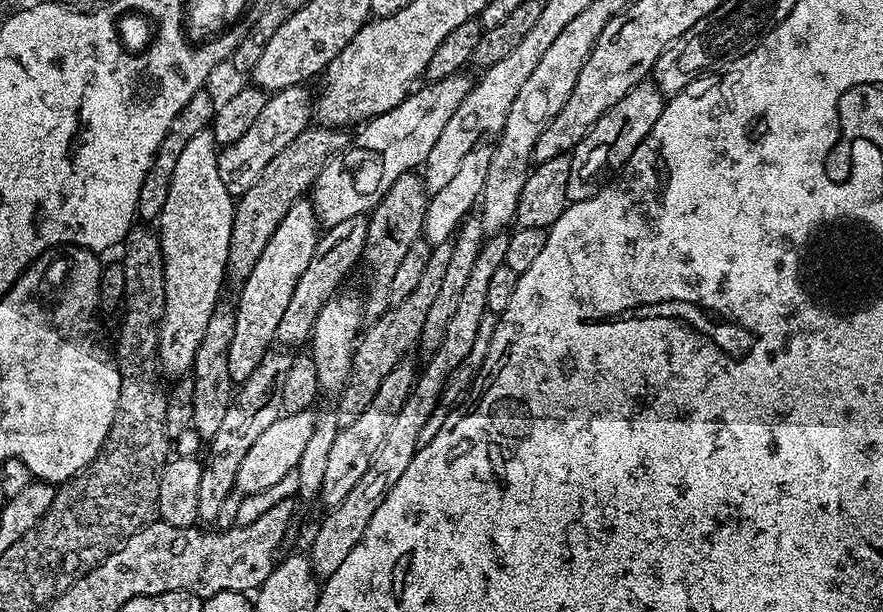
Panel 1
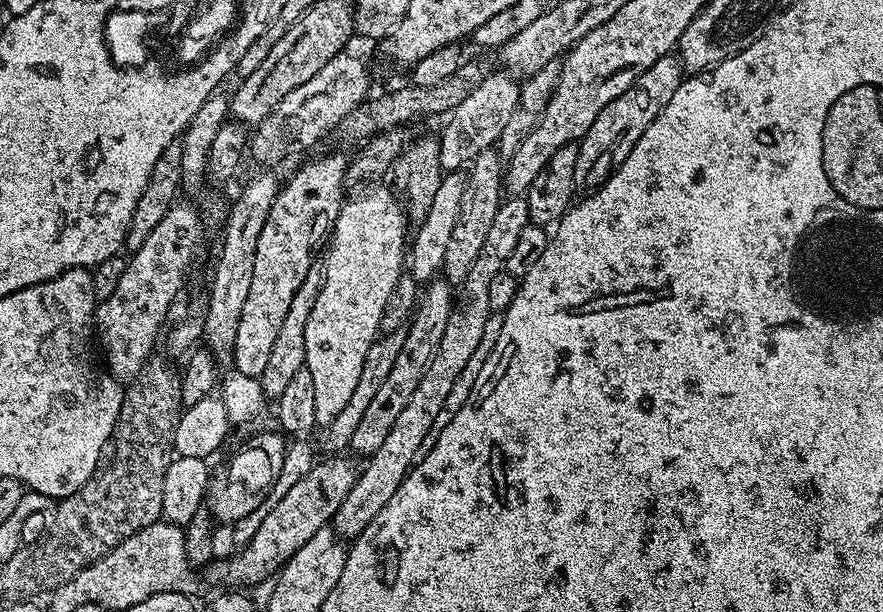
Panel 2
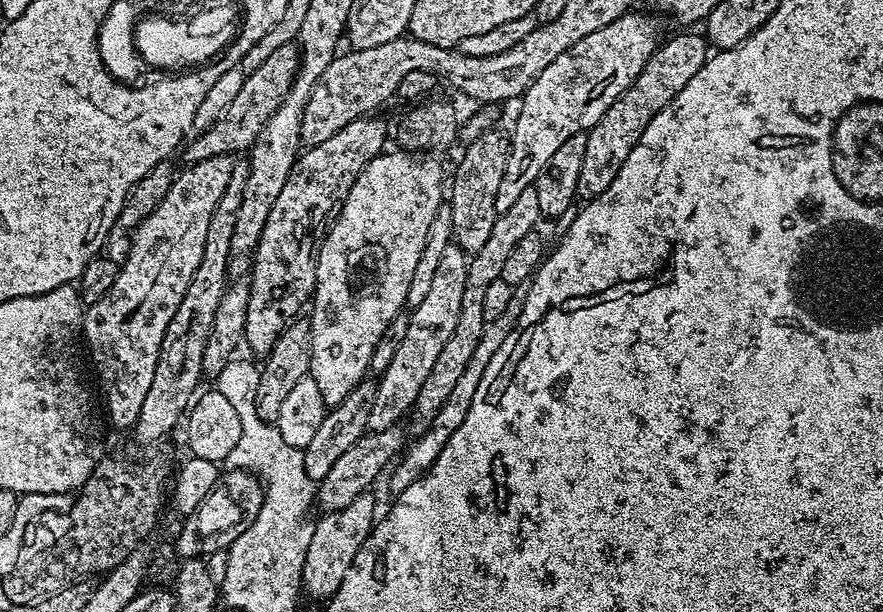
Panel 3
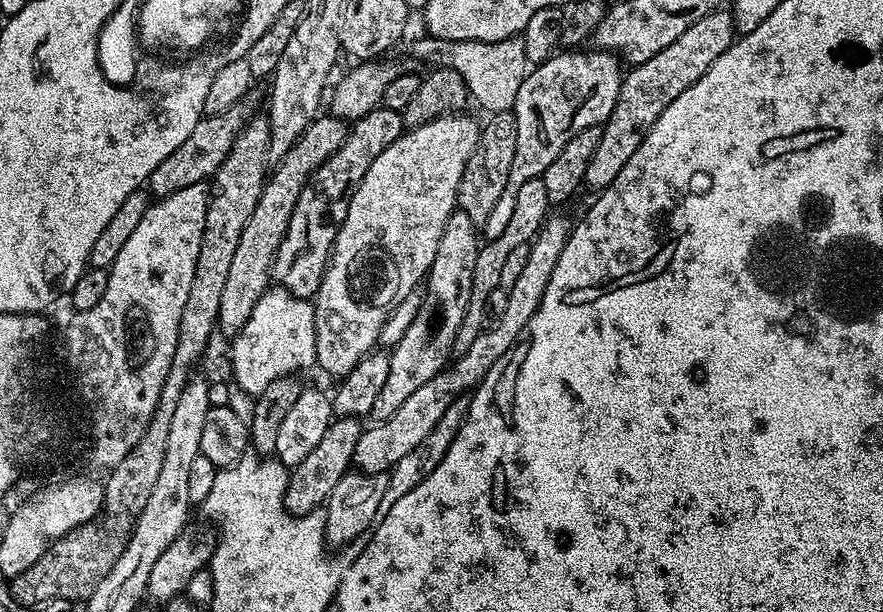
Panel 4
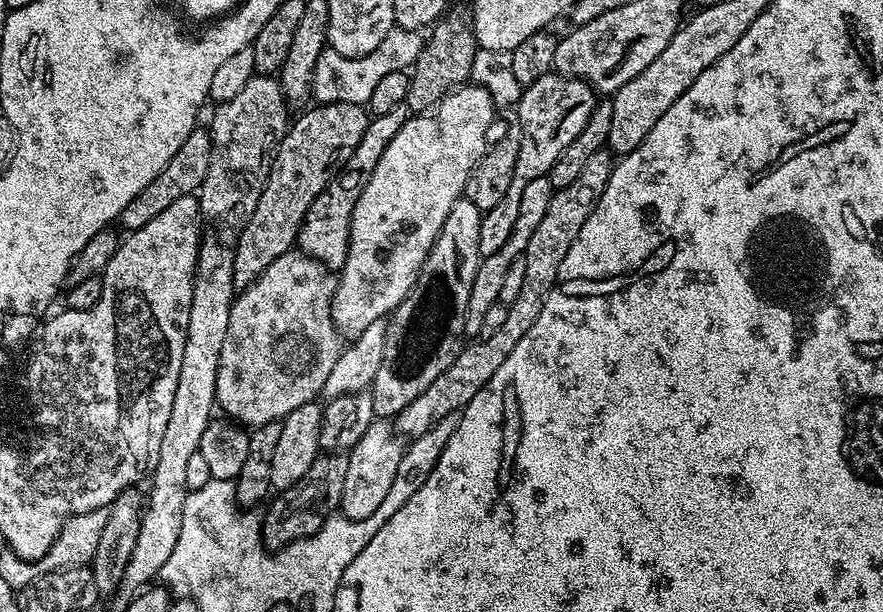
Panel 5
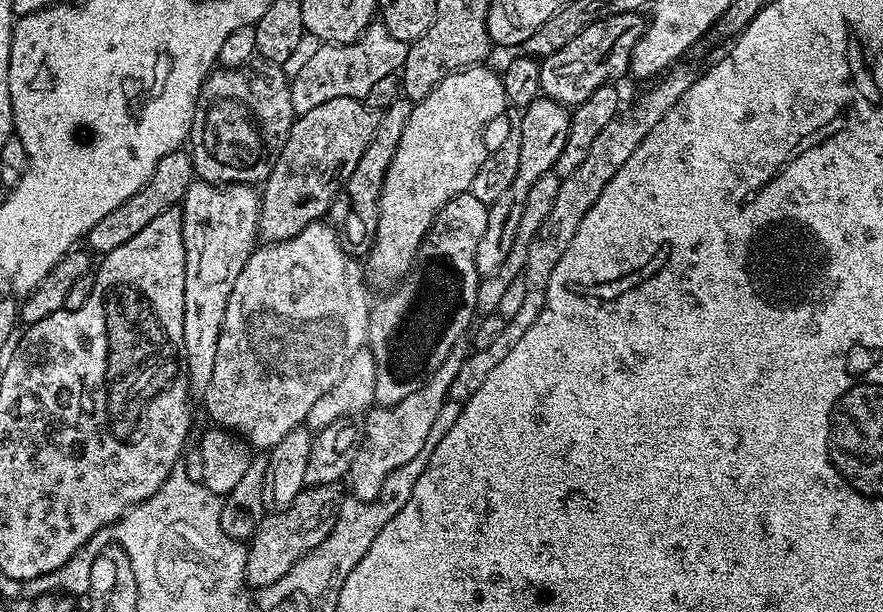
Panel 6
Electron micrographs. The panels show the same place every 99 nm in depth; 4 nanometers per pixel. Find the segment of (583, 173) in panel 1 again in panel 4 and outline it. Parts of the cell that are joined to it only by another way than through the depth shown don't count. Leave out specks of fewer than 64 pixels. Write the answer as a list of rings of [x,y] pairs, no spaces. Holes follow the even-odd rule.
[[[717,10],[706,14],[706,18],[698,18],[694,26],[686,29],[679,38],[674,38],[666,50],[658,50],[654,58],[646,62],[629,67],[626,75],[620,81],[618,98],[614,102],[614,110],[608,115],[602,125],[602,138],[598,141],[598,150],[590,158],[590,166],[586,166],[586,178],[584,184],[587,187],[603,190],[618,178],[622,166],[630,162],[634,150],[642,146],[642,138],[658,122],[662,110],[678,98],[710,66],[722,53],[734,42],[734,29],[732,27],[732,14],[728,10]]]

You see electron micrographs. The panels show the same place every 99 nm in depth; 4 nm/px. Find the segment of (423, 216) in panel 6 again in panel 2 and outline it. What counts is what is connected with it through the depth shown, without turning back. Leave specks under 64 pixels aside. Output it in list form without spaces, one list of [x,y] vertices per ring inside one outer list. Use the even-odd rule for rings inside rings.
[[[376,186],[365,187],[368,189],[358,193],[353,200],[352,197],[345,199],[344,205],[340,207],[336,223],[332,225],[328,253],[325,254],[322,265],[322,290],[306,321],[304,366],[310,370],[310,378],[314,378],[314,414],[317,425],[324,430],[327,430],[330,422],[334,422],[334,418],[338,418],[338,414],[342,414],[342,410],[346,410],[354,389],[358,386],[358,377],[362,375],[366,350],[370,350],[370,346],[381,335],[380,323],[386,302],[389,301],[390,294],[394,294],[394,286],[398,284],[398,278],[406,268],[406,241],[410,236],[410,221],[391,187],[372,187]]]

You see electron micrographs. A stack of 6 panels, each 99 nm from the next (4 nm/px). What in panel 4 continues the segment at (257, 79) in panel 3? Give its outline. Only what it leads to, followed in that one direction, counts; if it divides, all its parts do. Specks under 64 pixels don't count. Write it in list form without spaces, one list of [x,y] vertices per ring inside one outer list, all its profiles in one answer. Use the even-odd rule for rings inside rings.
[[[252,94],[245,96],[222,114],[204,116],[200,119],[198,126],[194,126],[190,138],[186,138],[186,142],[182,142],[182,146],[178,146],[178,150],[174,150],[170,158],[158,162],[158,170],[154,170],[154,174],[150,174],[148,179],[147,191],[153,197],[159,198],[174,194],[174,190],[182,190],[182,186],[194,186],[211,181],[222,166],[222,162],[226,162],[226,154],[230,154],[238,134],[257,111],[254,96]]]

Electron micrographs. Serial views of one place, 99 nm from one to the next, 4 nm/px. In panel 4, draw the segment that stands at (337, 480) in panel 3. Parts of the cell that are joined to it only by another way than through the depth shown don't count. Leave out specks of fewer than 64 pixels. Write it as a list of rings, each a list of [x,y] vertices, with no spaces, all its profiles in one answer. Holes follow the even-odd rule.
[[[549,215],[540,231],[532,237],[528,244],[528,257],[522,275],[514,281],[514,286],[507,289],[508,301],[506,314],[491,321],[490,326],[474,338],[474,346],[465,353],[466,365],[458,369],[455,363],[449,363],[426,386],[418,386],[402,406],[390,418],[373,423],[373,428],[365,427],[358,438],[358,446],[354,450],[353,465],[361,472],[391,472],[392,468],[406,454],[410,454],[421,444],[425,443],[428,435],[436,429],[438,418],[450,410],[450,406],[465,394],[480,387],[488,371],[502,358],[502,354],[513,351],[517,346],[516,339],[525,335],[529,322],[540,305],[542,294],[550,282],[550,274],[554,274],[554,266],[558,266],[558,254],[562,254],[562,246],[566,246],[568,235],[572,232],[573,217]]]

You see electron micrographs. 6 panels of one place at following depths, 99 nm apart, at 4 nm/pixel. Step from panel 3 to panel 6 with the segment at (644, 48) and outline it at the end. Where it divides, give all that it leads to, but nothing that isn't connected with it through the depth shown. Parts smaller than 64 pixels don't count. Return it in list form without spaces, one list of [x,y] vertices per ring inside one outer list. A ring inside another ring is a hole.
[[[547,98],[530,102],[530,106],[523,109],[522,151],[518,158],[518,174],[514,178],[514,182],[510,182],[510,190],[505,190],[502,193],[502,198],[498,198],[498,202],[488,205],[486,230],[478,242],[478,254],[474,254],[474,266],[478,270],[480,277],[494,274],[494,270],[498,270],[498,265],[506,259],[506,254],[510,254],[510,246],[514,246],[514,234],[518,234],[518,222],[522,218],[522,210],[526,206],[526,194],[530,194],[530,186],[534,186],[534,182],[538,182],[538,178],[542,178],[542,174],[555,169],[558,154],[562,154],[562,146],[566,146],[569,119],[570,112],[565,105]]]

